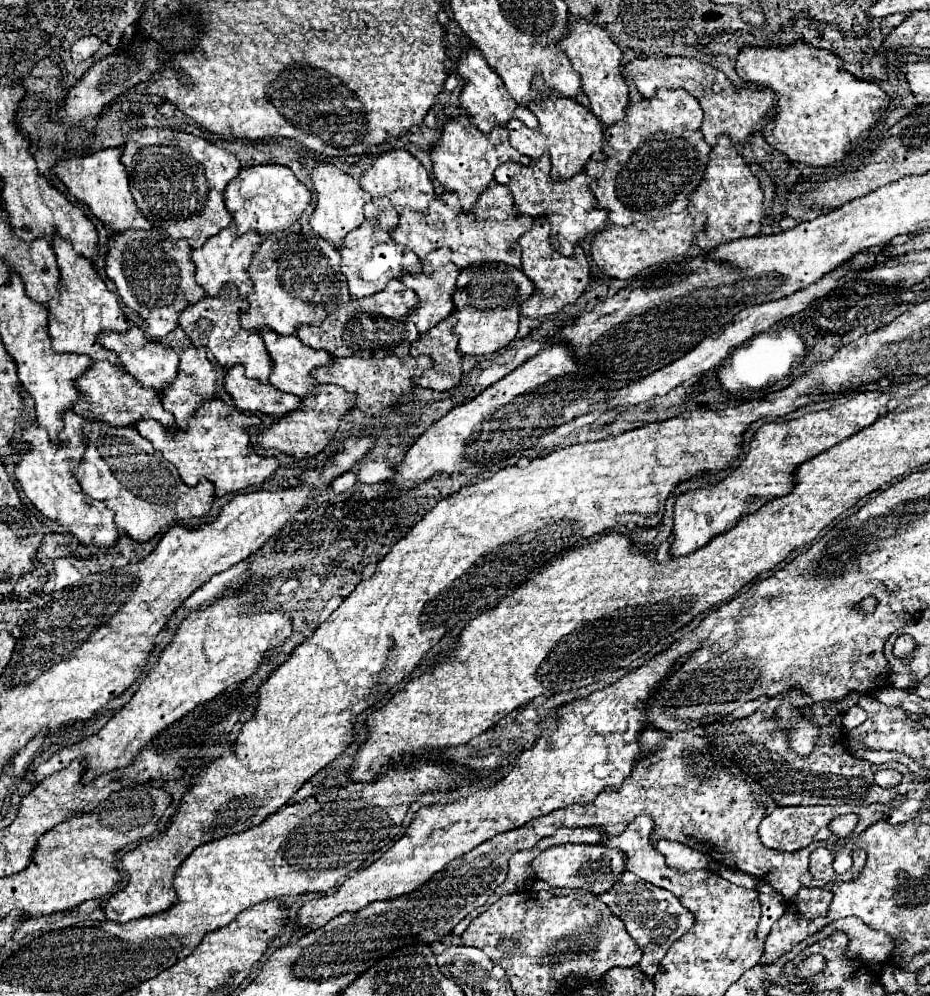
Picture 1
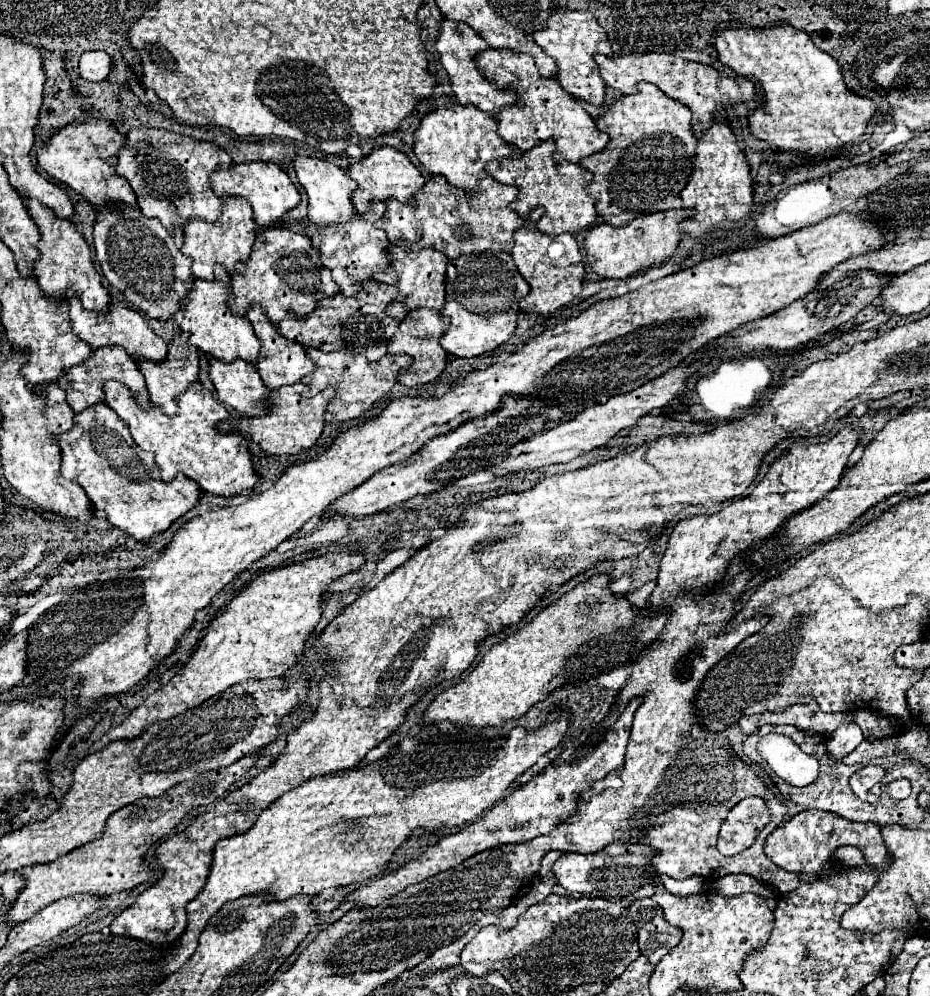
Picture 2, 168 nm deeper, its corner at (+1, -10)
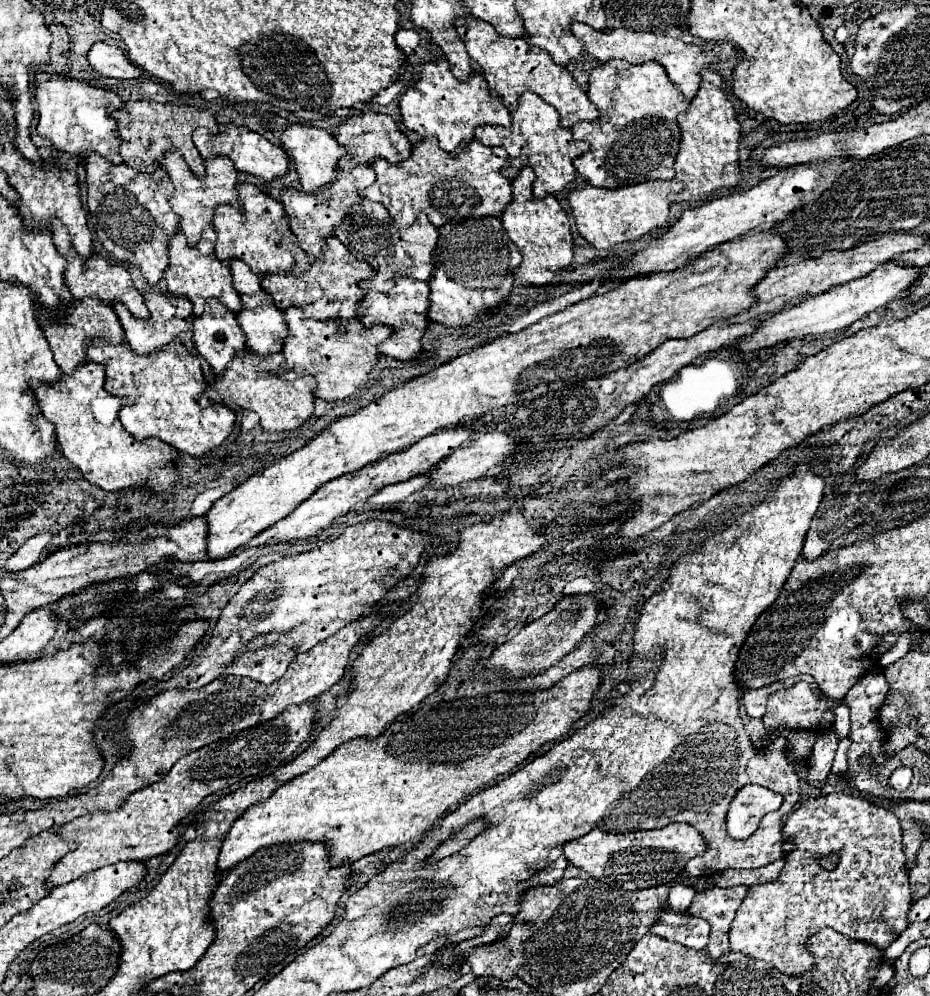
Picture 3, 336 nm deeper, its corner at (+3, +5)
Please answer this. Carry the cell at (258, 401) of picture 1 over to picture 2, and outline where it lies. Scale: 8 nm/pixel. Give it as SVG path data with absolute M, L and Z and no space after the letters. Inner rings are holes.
M210 359L208 373L222 403L246 415L258 415L264 409L262 403L268 397L268 389L256 367L242 363L242 359L234 359L234 363L218 363L218 359Z

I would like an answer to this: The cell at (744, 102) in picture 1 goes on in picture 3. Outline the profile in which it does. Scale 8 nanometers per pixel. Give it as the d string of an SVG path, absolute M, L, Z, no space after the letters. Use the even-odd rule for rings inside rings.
M574 24L572 34L584 44L586 52L592 54L596 60L600 60L602 64L614 60L626 60L630 64L644 64L648 60L654 60L658 64L664 66L670 82L688 98L694 100L694 96L698 94L698 88L702 84L702 70L710 68L710 52L694 46L694 44L686 44L678 38L672 36L660 36L660 34L646 34L646 32L632 32L632 30L624 30L624 28L616 28L616 30L602 30L596 32L594 28L588 28L586 24Z

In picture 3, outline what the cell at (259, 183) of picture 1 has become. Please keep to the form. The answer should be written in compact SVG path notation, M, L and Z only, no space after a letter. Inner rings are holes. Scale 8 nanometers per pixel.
M230 124L230 126L220 126L218 134L210 134L206 128L198 128L194 132L194 136L196 136L196 148L200 150L204 160L210 160L216 156L226 156L234 162L236 170L250 174L254 178L260 178L264 182L270 182L270 180L276 180L276 178L282 178L288 174L288 154L282 148L270 144L264 136L250 132L248 128Z

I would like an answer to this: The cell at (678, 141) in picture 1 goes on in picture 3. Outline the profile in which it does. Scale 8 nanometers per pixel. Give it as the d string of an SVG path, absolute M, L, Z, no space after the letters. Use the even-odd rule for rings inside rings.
M612 60L594 68L588 82L588 96L600 116L594 122L574 124L572 136L586 140L590 152L574 160L578 174L598 188L624 188L644 180L672 180L674 160L680 148L680 128L676 116L688 110L688 100L672 86L664 68L656 62L628 64Z

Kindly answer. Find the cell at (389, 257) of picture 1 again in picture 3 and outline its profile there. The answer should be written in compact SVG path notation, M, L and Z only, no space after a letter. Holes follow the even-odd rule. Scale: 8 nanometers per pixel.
M354 168L350 172L338 172L336 184L332 188L326 188L324 192L316 192L316 196L308 196L306 192L288 188L282 192L282 204L286 210L286 216L290 218L290 228L298 238L298 246L314 256L322 258L326 252L326 238L334 236L334 226L342 224L348 214L352 214L352 208L362 200L362 192L376 182L376 174L372 168Z

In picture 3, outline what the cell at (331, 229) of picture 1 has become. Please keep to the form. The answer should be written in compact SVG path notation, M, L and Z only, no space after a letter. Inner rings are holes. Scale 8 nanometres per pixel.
M292 124L284 130L282 146L292 154L296 172L300 176L302 190L306 194L314 194L318 190L330 188L336 180L338 160L346 156L344 148L340 148L340 144L336 144L336 138L332 134L328 134L324 130L318 130L318 128L312 128L312 126L300 126L300 124Z

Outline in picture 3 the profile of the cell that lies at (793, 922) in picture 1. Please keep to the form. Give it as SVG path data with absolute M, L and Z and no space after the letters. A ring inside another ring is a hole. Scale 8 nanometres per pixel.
M830 792L822 796L808 796L782 824L782 838L792 842L794 850L786 854L786 864L778 880L750 888L730 928L732 952L764 960L786 976L802 976L816 966L814 954L806 950L806 944L824 928L832 928L848 940L872 944L880 952L884 952L908 928L912 898L904 872L902 828L898 818L886 808L858 794ZM830 854L838 854L838 866L834 870L826 870L820 864L820 858Z

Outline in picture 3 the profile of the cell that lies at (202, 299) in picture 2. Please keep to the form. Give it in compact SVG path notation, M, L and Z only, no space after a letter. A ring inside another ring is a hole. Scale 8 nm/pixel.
M208 228L208 232L204 232L204 236L200 238L200 244L196 244L196 248L188 246L186 236L182 232L178 232L170 240L170 252L168 252L170 266L164 272L164 280L166 280L168 292L172 292L176 296L186 296L194 304L194 316L200 316L204 312L204 302L208 298L216 298L232 314L238 314L242 310L242 298L234 290L234 286L232 286L232 272L230 272L230 268L220 264L216 260L216 256L214 256L214 242L216 242L214 228Z

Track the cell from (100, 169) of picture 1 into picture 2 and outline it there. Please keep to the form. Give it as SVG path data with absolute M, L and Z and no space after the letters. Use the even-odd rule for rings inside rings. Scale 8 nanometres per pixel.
M78 119L64 129L58 129L46 145L38 149L38 167L86 197L96 209L108 207L110 203L116 203L118 207L136 207L136 195L130 183L116 173L118 151L122 145L124 135L120 135L108 119Z

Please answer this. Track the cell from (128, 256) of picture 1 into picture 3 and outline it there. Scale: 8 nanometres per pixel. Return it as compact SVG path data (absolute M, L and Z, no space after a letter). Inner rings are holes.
M88 156L88 160L84 160L84 164L86 164L86 174L88 174L86 182L88 182L90 220L92 220L92 226L98 234L98 240L102 242L104 250L112 258L116 258L120 264L136 266L150 286L158 284L164 276L164 270L168 268L168 242L180 230L180 216L176 212L172 212L172 206L170 206L174 188L170 184L168 174L164 170L156 170L148 178L148 176L128 168L126 164L120 164L120 166L108 164L102 156Z

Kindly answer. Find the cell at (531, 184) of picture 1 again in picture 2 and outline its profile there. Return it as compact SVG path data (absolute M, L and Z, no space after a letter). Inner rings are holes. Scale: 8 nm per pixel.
M554 139L542 141L538 147L522 153L522 159L500 159L498 163L486 163L486 173L502 183L516 185L520 195L512 207L520 215L528 215L530 209L542 205L546 211L536 223L536 227L546 235L572 233L592 227L596 223L596 209L586 185L592 181L592 171L580 167L578 163L554 163Z

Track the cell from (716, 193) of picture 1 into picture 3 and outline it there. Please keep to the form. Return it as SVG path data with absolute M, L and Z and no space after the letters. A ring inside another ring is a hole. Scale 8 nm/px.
M702 72L700 92L690 102L688 112L678 116L678 124L682 132L682 142L674 164L674 180L682 182L692 198L700 198L718 188L732 188L742 182L742 172L738 164L740 124L736 120L732 102L726 98L722 90L722 78L718 72Z

